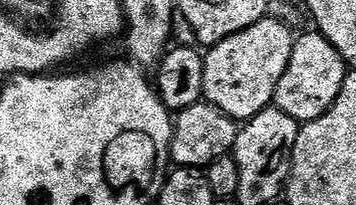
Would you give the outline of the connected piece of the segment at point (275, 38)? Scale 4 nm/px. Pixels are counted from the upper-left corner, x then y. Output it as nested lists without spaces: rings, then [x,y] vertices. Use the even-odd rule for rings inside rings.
[[[268,16],[255,26],[212,45],[204,55],[204,99],[238,122],[250,120],[273,104],[279,79],[287,70],[295,34],[286,21]]]

